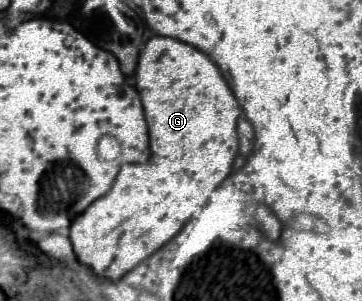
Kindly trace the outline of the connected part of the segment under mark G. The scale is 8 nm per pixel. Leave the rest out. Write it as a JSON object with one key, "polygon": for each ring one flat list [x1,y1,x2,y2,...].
{"polygon":[[152,37,138,59,136,89,148,121,152,159,148,165,124,165,112,189,96,199,70,225,70,239,78,261,90,267,96,275,114,281,132,271,182,229,182,223,188,221,198,203,206,203,196,199,206,197,206,193,214,191,230,175,234,157,238,155,236,121,240,117,240,105,216,63,200,49,172,37]]}

